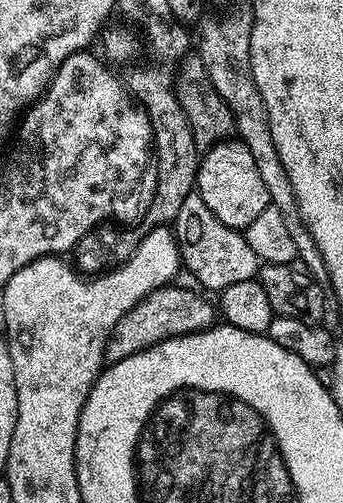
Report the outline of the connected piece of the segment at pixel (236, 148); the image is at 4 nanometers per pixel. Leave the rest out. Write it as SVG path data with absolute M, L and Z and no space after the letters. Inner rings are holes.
M237 138L223 139L214 147L205 148L198 165L198 186L196 194L224 221L224 225L235 229L245 229L256 221L260 213L270 206L268 189L264 189L264 181L256 169L256 161L252 161L252 153Z

